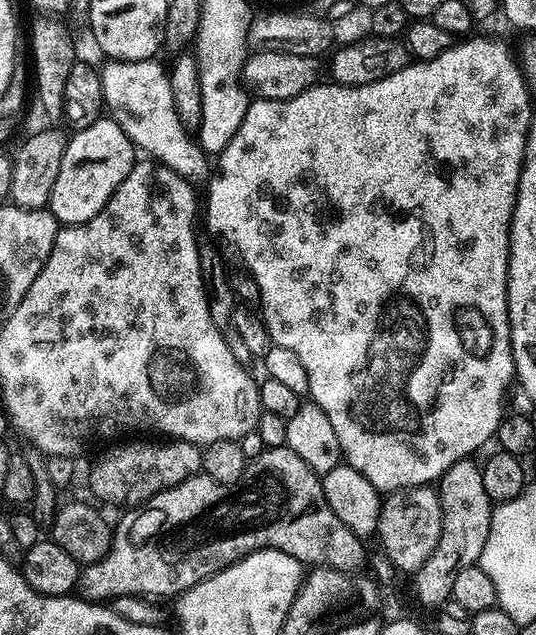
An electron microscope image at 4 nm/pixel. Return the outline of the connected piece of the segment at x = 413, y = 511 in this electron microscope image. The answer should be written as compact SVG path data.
M431 486L405 488L392 492L382 501L377 539L400 573L414 574L433 554L443 529L443 511L438 491Z

